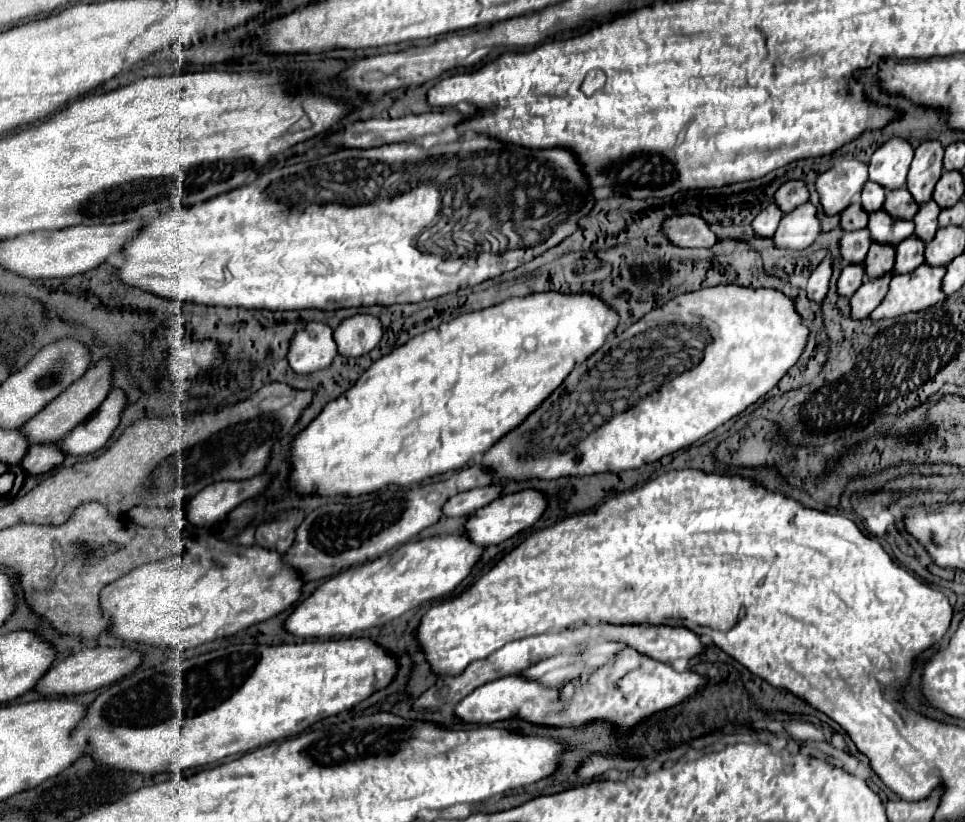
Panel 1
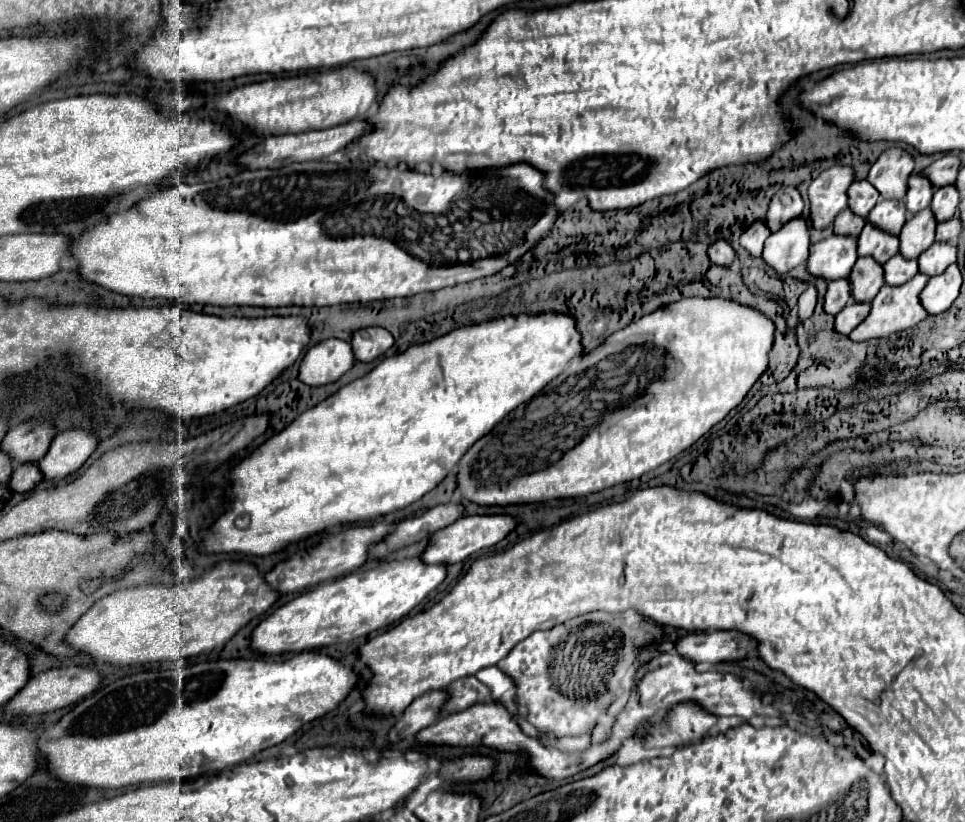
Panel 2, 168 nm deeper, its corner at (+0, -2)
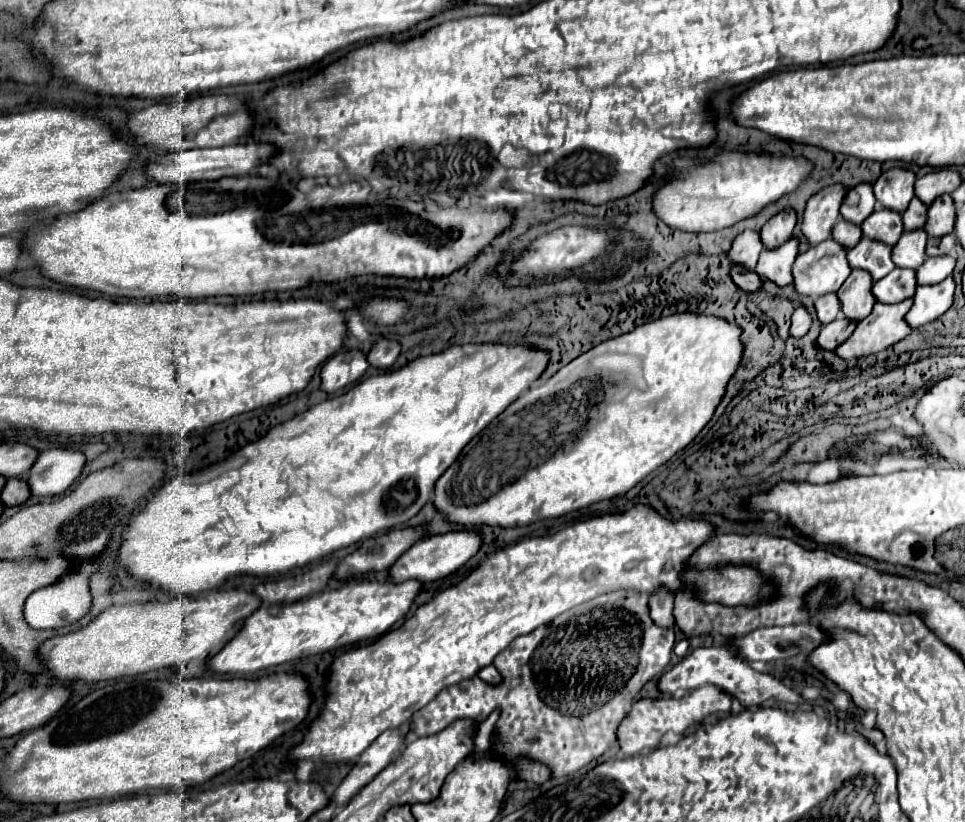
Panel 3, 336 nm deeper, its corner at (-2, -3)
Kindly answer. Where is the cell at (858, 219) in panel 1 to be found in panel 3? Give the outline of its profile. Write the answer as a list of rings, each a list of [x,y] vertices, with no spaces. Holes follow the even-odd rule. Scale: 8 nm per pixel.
[[[839,220],[835,224],[835,228],[833,228],[833,238],[839,244],[847,246],[847,248],[853,248],[861,240],[861,236],[863,236],[861,228],[855,226],[855,224],[851,224],[851,222],[847,222],[847,220]]]

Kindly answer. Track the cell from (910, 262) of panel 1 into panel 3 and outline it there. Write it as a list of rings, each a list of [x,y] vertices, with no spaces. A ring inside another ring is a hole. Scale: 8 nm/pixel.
[[[895,268],[891,274],[875,282],[873,294],[883,304],[895,304],[901,302],[903,298],[911,298],[915,294],[915,288],[917,288],[915,270]]]

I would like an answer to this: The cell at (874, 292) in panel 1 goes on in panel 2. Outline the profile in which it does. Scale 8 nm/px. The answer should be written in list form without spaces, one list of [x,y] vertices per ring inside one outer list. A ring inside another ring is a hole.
[[[851,301],[849,305],[845,305],[845,309],[841,313],[837,313],[833,329],[841,335],[849,335],[867,317],[869,309],[871,309],[871,305],[857,305],[855,301]]]

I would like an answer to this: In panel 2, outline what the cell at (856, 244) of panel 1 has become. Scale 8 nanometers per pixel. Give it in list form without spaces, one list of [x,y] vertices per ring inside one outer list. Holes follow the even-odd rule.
[[[831,235],[809,249],[809,275],[825,281],[847,279],[857,261],[857,239]]]

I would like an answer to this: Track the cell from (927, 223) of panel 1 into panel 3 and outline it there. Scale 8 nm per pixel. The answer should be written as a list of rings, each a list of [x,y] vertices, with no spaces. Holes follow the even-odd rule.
[[[925,230],[905,232],[903,238],[893,246],[895,266],[917,270],[925,262],[925,244],[927,244],[927,232]]]

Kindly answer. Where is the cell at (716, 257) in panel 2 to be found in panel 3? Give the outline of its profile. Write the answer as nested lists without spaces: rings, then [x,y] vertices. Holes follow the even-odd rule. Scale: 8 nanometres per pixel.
[[[731,266],[729,274],[731,274],[733,282],[735,282],[741,290],[745,290],[745,292],[753,292],[753,290],[757,290],[757,288],[761,286],[759,276],[757,276],[755,272],[743,268],[743,266]]]

